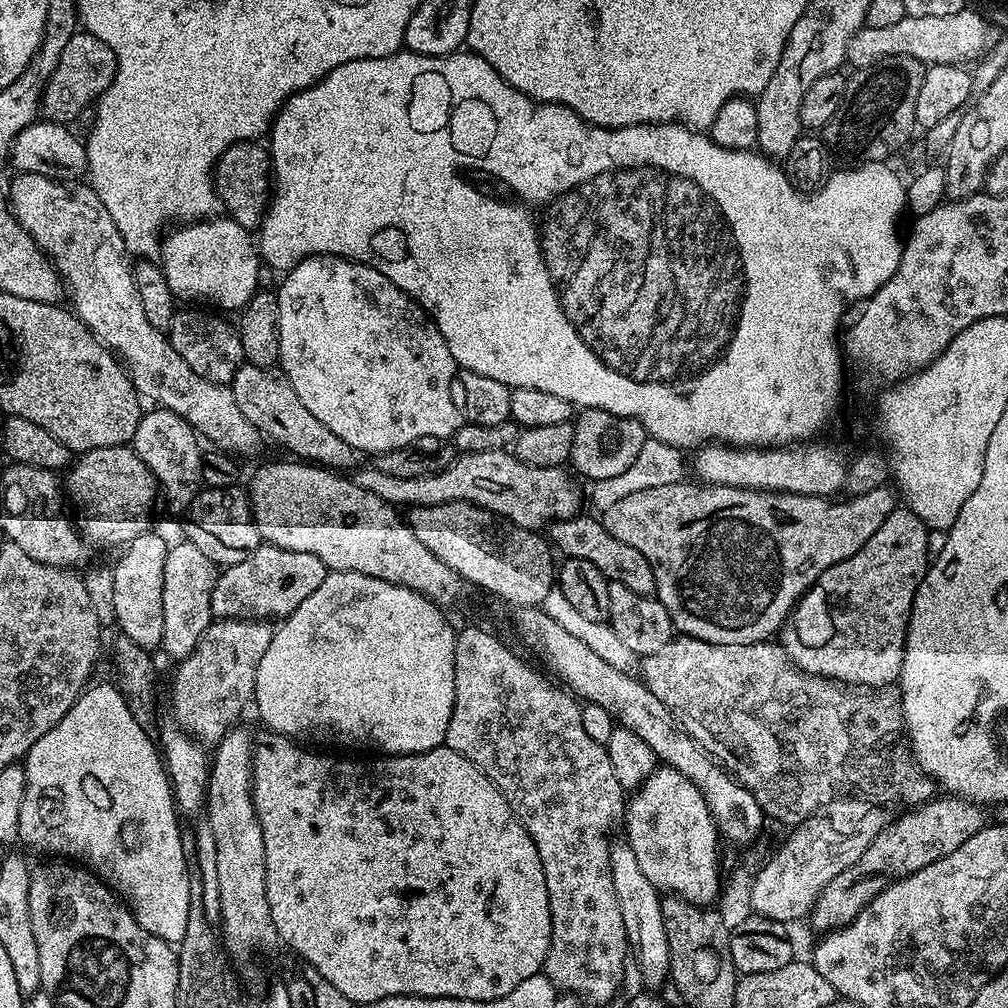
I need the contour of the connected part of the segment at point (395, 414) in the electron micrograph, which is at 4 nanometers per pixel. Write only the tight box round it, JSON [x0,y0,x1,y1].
[276,256,462,454]

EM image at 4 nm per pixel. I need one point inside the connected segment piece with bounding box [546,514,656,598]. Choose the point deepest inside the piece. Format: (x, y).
(581, 536)

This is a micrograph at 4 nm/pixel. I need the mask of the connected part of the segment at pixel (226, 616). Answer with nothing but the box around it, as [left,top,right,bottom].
[210,542,328,622]

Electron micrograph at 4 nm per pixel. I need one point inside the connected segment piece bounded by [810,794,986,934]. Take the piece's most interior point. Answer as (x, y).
(928, 832)

